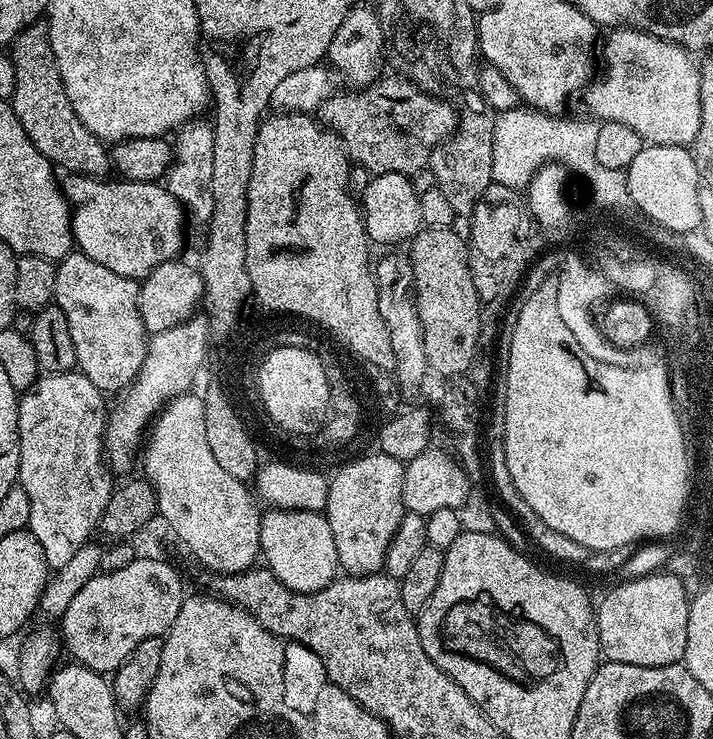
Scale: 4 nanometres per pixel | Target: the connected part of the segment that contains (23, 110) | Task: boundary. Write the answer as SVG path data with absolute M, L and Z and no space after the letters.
M37 22L23 28L12 39L10 57L14 66L14 90L10 103L30 142L34 142L34 146L38 146L40 153L57 169L65 168L65 173L107 177L113 171L109 149L97 140L93 132L86 130L86 126L82 126L66 98L54 50L50 46L47 23Z

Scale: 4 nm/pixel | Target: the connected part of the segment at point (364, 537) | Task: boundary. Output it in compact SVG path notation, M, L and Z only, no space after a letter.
M376 450L373 456L360 456L330 476L323 513L334 534L338 565L347 575L371 576L383 569L390 538L406 511L402 502L403 477L404 464L383 450Z

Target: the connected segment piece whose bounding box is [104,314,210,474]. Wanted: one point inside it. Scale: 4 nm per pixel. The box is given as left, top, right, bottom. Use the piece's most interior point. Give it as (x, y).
(173, 356)

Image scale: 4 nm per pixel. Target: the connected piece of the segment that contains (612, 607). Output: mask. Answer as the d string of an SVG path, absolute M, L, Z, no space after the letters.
M645 574L625 579L622 582L625 584L618 585L601 604L599 601L596 629L600 635L600 651L611 663L630 666L666 666L683 661L690 592L687 592L689 589L679 575L671 575Z

